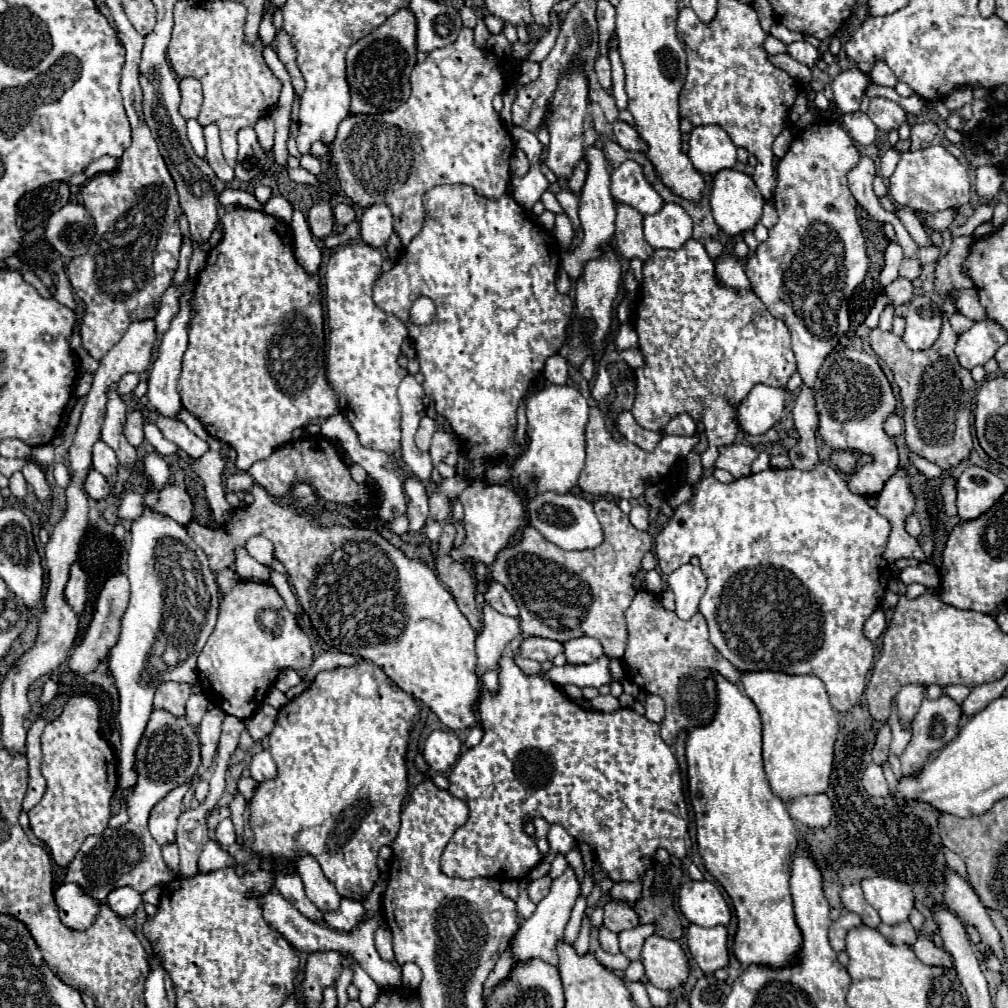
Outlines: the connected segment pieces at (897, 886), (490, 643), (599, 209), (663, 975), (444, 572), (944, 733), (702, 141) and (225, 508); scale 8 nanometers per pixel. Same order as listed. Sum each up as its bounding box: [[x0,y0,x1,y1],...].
[[862,876,914,926],[476,604,520,678],[562,148,616,282],[642,936,690,990],[436,522,480,630],[900,696,962,776],[688,124,736,174],[180,438,230,524]]

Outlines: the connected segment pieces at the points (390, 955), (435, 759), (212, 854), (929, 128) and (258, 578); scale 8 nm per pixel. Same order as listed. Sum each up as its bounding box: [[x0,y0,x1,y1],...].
[[376,924,394,962],[424,730,460,772],[198,840,246,874],[910,122,938,150],[236,548,272,584]]

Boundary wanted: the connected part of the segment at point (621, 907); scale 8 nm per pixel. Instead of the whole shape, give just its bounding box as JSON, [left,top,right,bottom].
[604,900,636,932]

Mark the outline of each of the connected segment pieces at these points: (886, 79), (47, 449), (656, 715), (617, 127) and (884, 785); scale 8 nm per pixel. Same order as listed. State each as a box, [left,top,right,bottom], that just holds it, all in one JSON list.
[[870,60,896,88],[32,444,54,474],[646,694,664,724],[614,120,648,152],[862,764,890,798]]

